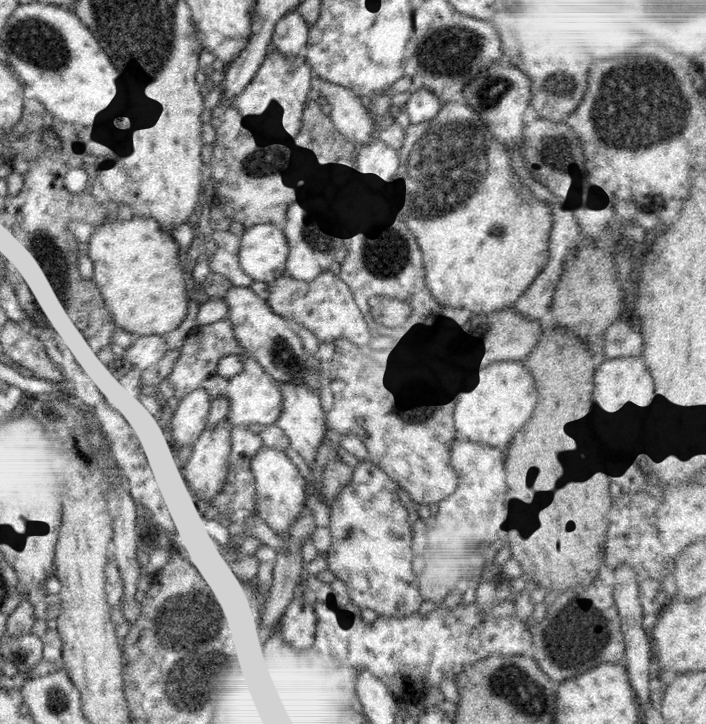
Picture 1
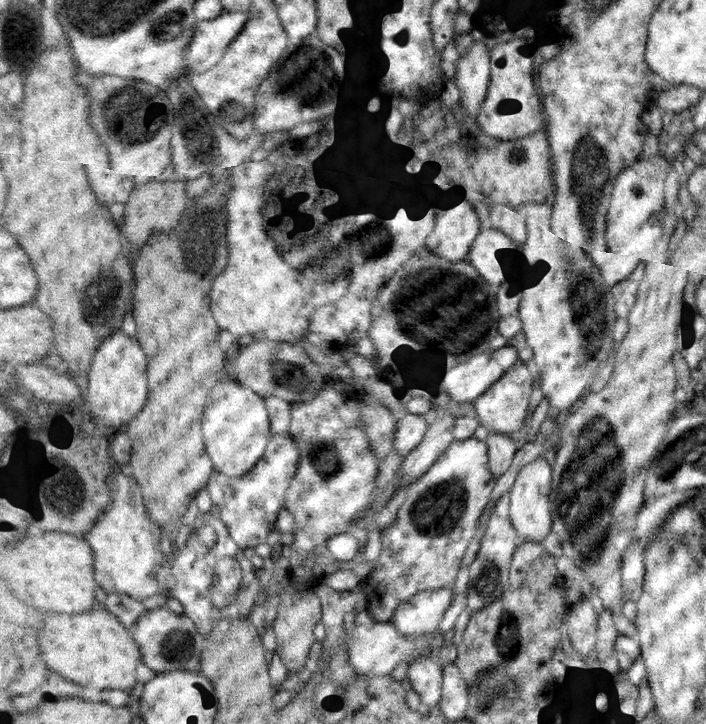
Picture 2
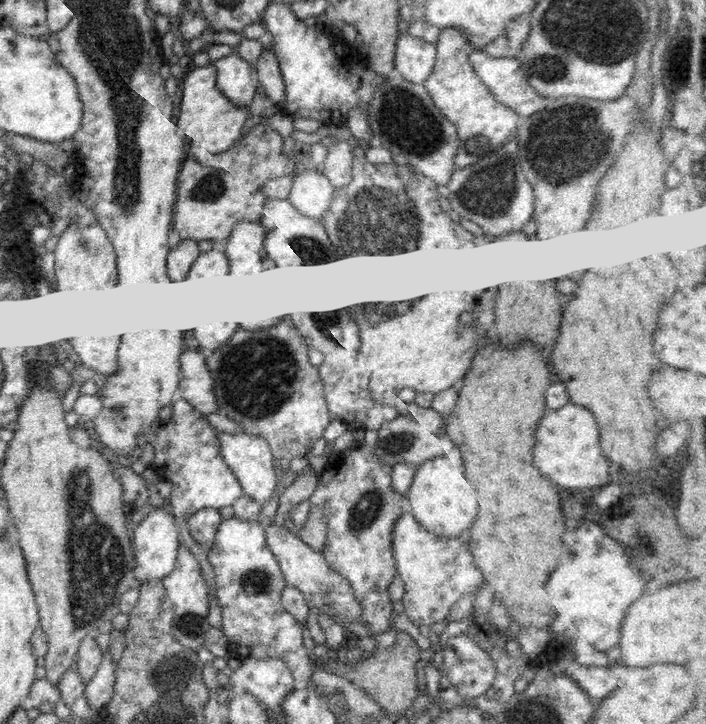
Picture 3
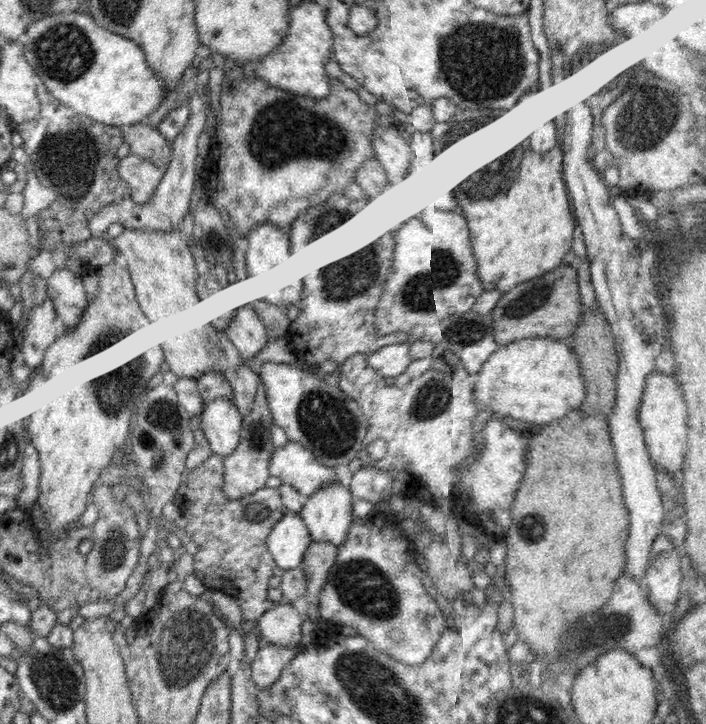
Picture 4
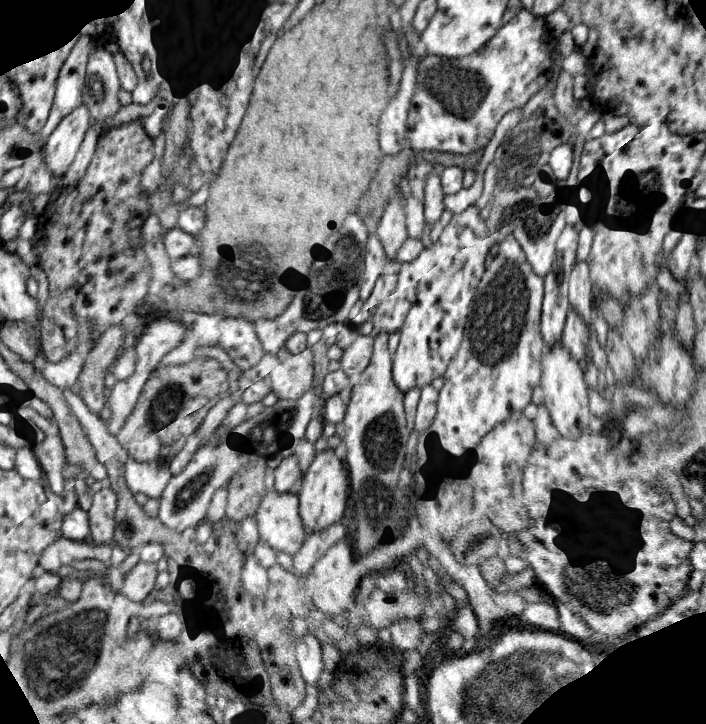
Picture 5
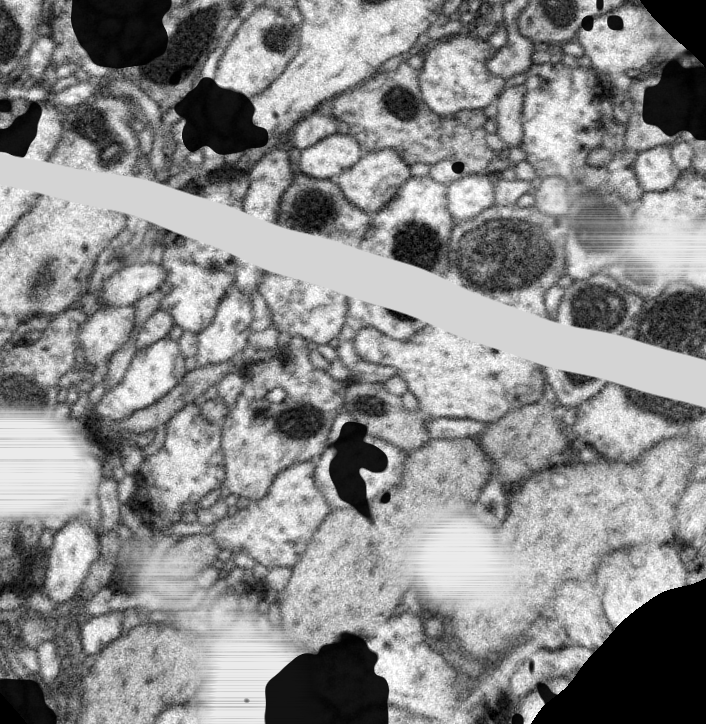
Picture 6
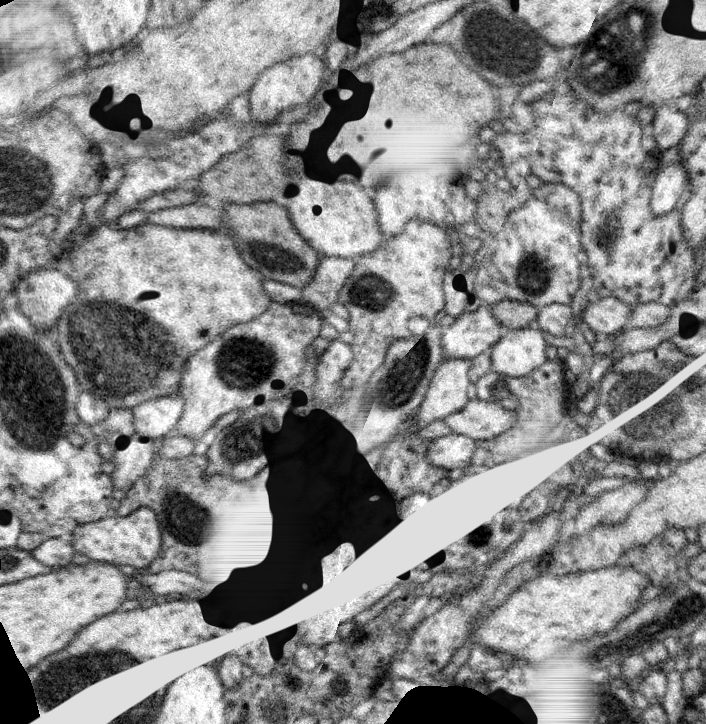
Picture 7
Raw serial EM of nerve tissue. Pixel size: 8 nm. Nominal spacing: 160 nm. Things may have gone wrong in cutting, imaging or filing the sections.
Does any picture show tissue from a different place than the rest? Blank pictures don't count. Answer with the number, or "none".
5

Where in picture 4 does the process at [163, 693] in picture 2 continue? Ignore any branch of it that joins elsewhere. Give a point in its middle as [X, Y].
[616, 699]

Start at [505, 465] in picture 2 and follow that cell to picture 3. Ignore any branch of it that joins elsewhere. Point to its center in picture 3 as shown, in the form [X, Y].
[202, 526]

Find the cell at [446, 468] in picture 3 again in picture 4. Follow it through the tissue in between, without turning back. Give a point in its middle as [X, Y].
[532, 379]

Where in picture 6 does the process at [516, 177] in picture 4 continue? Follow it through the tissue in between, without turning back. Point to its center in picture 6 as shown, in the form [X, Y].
[473, 364]

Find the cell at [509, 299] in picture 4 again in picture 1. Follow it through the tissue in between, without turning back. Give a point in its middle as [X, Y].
[504, 336]

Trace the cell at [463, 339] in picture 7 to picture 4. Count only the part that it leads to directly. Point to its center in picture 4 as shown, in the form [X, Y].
[328, 510]

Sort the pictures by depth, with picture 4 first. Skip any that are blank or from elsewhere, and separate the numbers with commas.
4, 7, 1, 6, 3, 2

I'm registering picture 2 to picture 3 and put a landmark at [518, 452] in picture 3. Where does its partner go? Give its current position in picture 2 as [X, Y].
[150, 393]

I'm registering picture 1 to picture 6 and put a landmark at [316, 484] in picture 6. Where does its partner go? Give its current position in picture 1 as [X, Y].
[465, 447]

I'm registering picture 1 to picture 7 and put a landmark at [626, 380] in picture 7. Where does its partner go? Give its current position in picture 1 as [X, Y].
[218, 620]

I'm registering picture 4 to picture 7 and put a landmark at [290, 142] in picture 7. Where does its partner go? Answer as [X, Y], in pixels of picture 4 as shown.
[598, 387]

